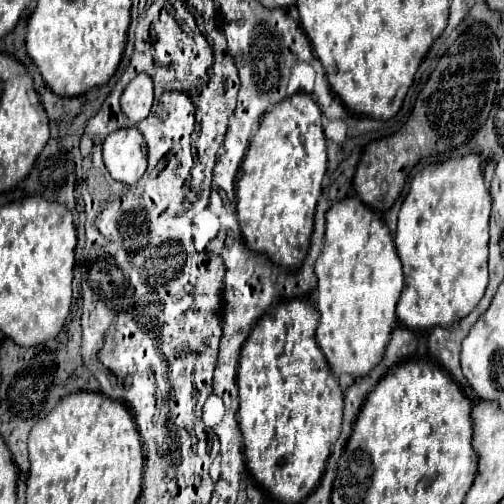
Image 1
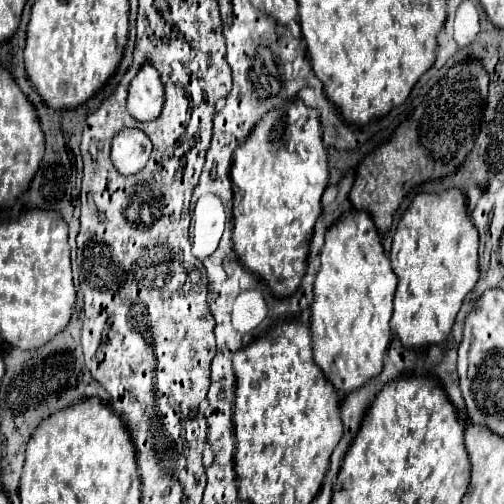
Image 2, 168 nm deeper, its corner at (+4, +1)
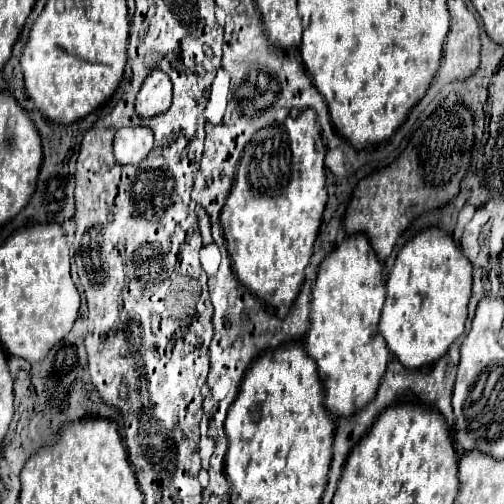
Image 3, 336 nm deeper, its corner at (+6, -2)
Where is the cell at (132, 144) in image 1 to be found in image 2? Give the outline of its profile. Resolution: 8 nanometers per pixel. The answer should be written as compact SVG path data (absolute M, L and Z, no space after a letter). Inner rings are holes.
M123 128L111 142L111 162L119 174L139 172L151 156L151 140L139 128Z

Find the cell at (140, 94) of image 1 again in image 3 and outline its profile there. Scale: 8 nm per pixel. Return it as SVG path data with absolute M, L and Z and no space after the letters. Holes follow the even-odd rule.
M153 69L145 79L135 109L141 117L155 117L171 107L171 79L161 69Z

